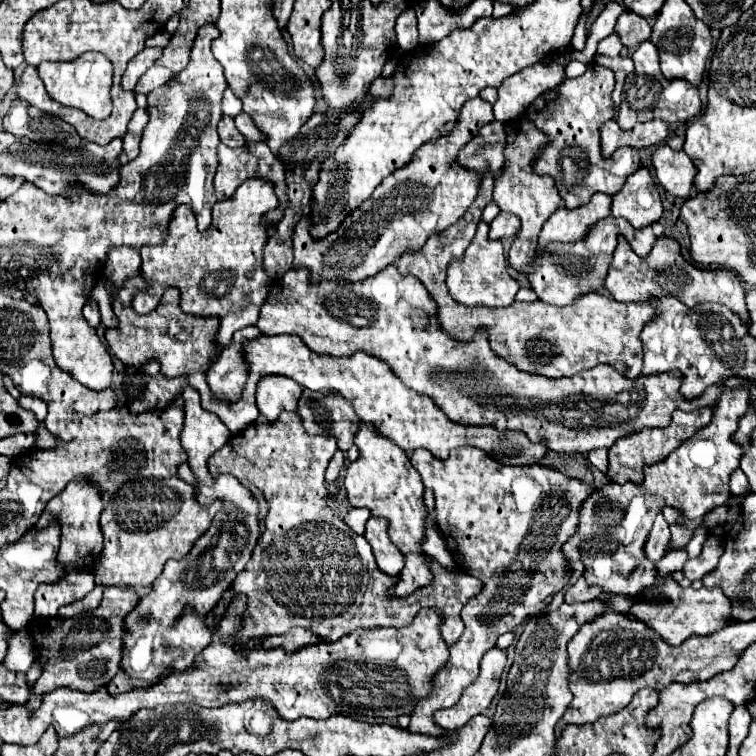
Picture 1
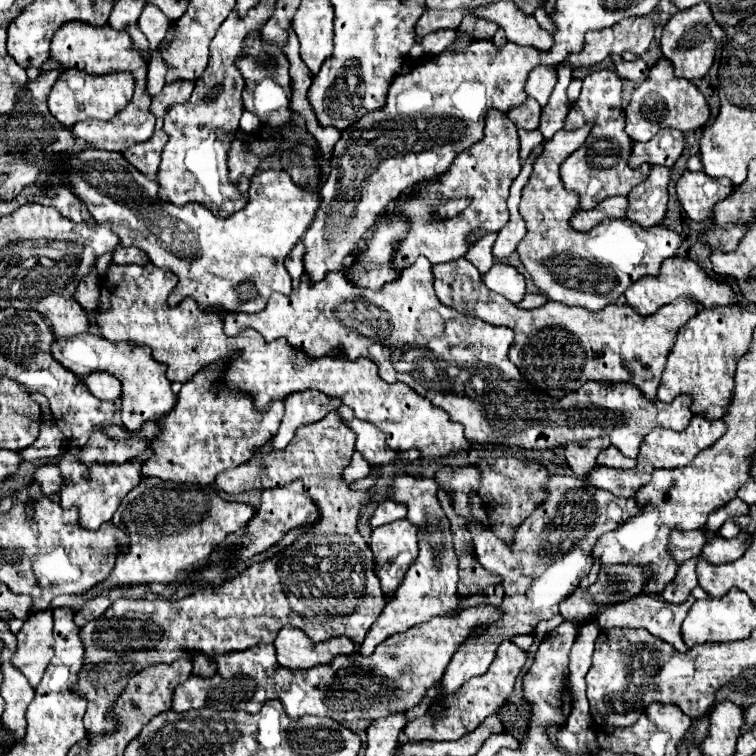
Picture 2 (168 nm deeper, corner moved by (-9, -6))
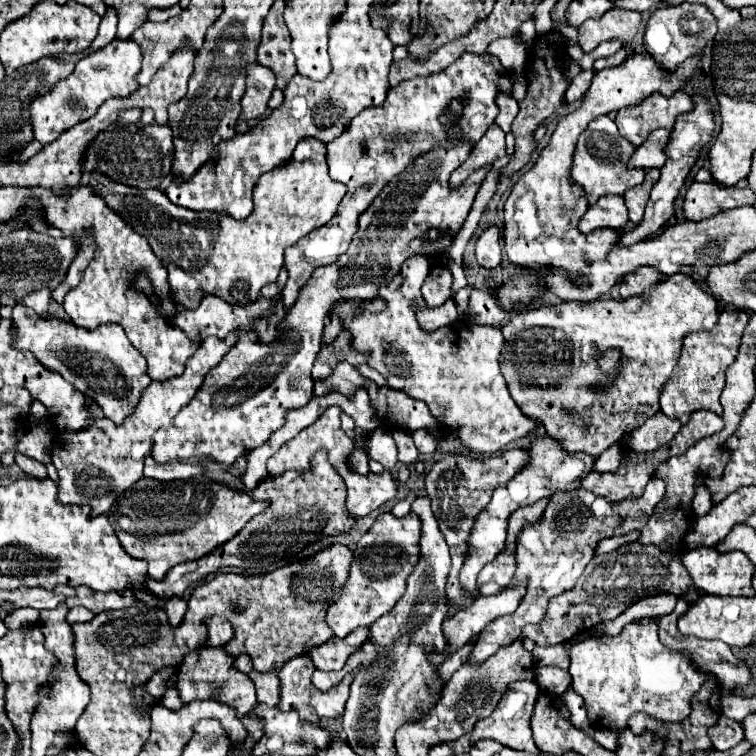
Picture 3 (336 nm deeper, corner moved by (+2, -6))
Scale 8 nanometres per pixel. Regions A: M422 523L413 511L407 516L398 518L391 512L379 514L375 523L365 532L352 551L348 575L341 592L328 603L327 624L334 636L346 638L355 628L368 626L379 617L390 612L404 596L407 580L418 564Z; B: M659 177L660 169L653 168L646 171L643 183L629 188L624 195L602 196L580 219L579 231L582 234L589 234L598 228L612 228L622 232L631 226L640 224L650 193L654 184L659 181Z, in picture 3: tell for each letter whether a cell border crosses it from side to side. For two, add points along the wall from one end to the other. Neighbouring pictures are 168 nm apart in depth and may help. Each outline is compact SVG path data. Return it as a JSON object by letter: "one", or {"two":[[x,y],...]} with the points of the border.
{"A":"one","B":{"two":[[624,195],[623,199],[631,225]]}}

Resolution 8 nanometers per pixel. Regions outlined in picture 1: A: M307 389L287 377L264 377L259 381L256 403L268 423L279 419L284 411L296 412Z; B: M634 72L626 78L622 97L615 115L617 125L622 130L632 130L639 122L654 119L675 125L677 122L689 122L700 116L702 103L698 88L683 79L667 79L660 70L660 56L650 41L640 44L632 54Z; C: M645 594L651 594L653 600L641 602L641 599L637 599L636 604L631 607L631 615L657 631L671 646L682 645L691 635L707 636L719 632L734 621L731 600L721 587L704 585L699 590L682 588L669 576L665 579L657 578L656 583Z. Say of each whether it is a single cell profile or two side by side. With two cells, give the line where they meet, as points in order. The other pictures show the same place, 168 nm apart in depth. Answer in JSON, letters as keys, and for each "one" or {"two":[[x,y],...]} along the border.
{"A":"one","B":"one","C":"one"}

